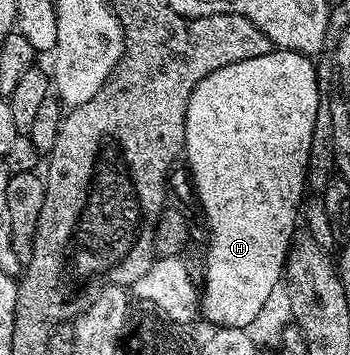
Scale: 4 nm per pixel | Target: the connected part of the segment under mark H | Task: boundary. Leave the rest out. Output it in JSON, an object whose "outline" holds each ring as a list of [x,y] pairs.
{"outline":[[[275,48],[268,55],[259,55],[257,59],[244,59],[244,63],[232,63],[228,67],[220,67],[220,71],[212,71],[204,79],[200,79],[200,83],[196,83],[196,87],[192,91],[192,95],[188,99],[188,111],[186,112],[186,122],[184,123],[184,139],[186,140],[186,148],[184,150],[184,161],[188,166],[190,175],[194,179],[194,192],[196,194],[197,204],[202,204],[202,213],[206,216],[206,225],[210,228],[210,254],[206,257],[206,282],[200,285],[200,313],[201,316],[206,316],[211,321],[211,326],[221,327],[223,329],[246,329],[250,324],[257,319],[262,313],[262,308],[270,301],[270,296],[274,293],[274,288],[279,288],[280,282],[284,277],[284,270],[286,268],[286,256],[290,254],[290,246],[295,240],[296,232],[294,233],[294,220],[299,220],[300,210],[304,205],[304,196],[302,192],[307,192],[308,182],[306,179],[306,172],[308,171],[308,155],[312,147],[312,131],[316,127],[316,111],[318,110],[318,78],[320,76],[319,70],[314,70],[314,65],[309,56],[305,53],[297,53],[296,51],[288,51],[287,49]]]}

